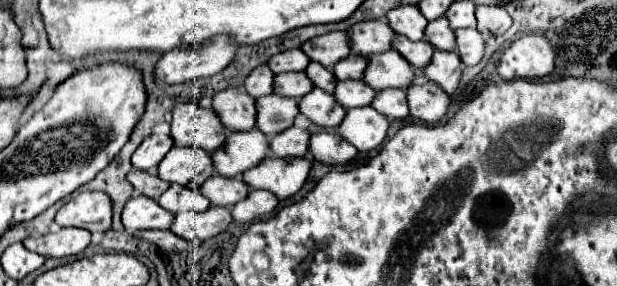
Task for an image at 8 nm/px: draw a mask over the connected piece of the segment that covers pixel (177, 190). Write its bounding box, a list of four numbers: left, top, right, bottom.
[159,183,211,213]

